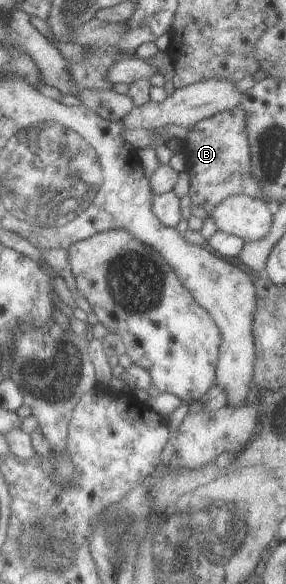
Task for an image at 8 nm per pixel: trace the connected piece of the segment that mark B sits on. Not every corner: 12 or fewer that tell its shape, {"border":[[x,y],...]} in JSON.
{"border":[[243,111],[188,125],[191,205],[262,198]]}

